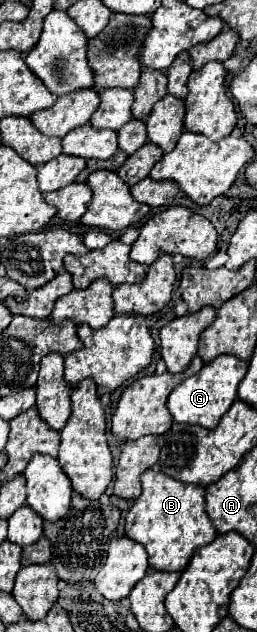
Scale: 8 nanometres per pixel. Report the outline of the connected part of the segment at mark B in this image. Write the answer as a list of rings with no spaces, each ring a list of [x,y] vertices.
[[[152,468],[142,472],[142,494],[134,500],[126,516],[126,536],[140,542],[148,552],[148,562],[156,570],[182,572],[196,548],[210,544],[218,532],[204,510],[204,488],[180,484]]]

